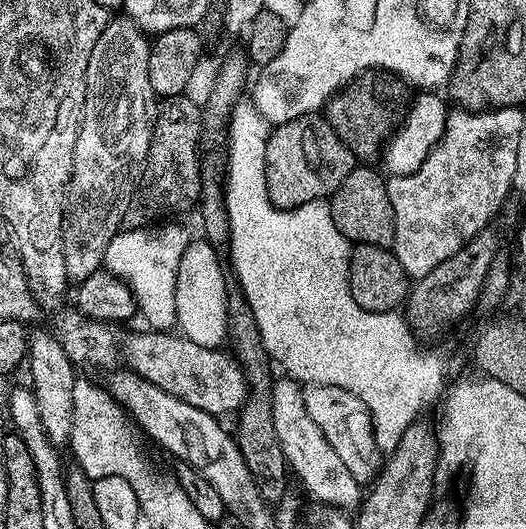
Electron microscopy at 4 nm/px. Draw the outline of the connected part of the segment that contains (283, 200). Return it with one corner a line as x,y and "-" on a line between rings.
303,115
295,121
285,121
282,125
273,126
264,141
264,165
265,161
266,190
271,203
280,209
295,209
297,205
309,201
333,197
340,183
344,183
344,179
348,179
350,172
356,168
354,152
338,138
334,128
318,115

